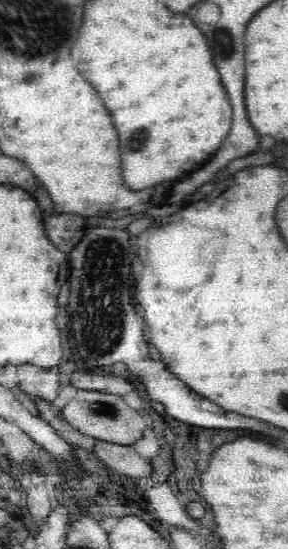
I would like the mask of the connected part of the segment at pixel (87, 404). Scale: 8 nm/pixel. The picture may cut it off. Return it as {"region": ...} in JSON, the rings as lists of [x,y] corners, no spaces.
{"region":[[[78,390],[75,398],[65,405],[62,414],[79,432],[119,445],[131,445],[140,438],[142,429],[146,426],[137,411],[131,409],[121,396],[99,391]]]}

